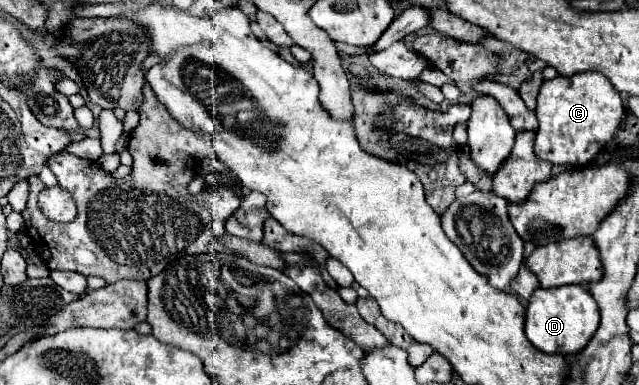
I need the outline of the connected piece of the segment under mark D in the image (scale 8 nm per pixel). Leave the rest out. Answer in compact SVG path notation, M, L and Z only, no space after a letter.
M584 286L538 288L526 308L526 338L546 354L574 356L586 348L600 322L598 306Z

